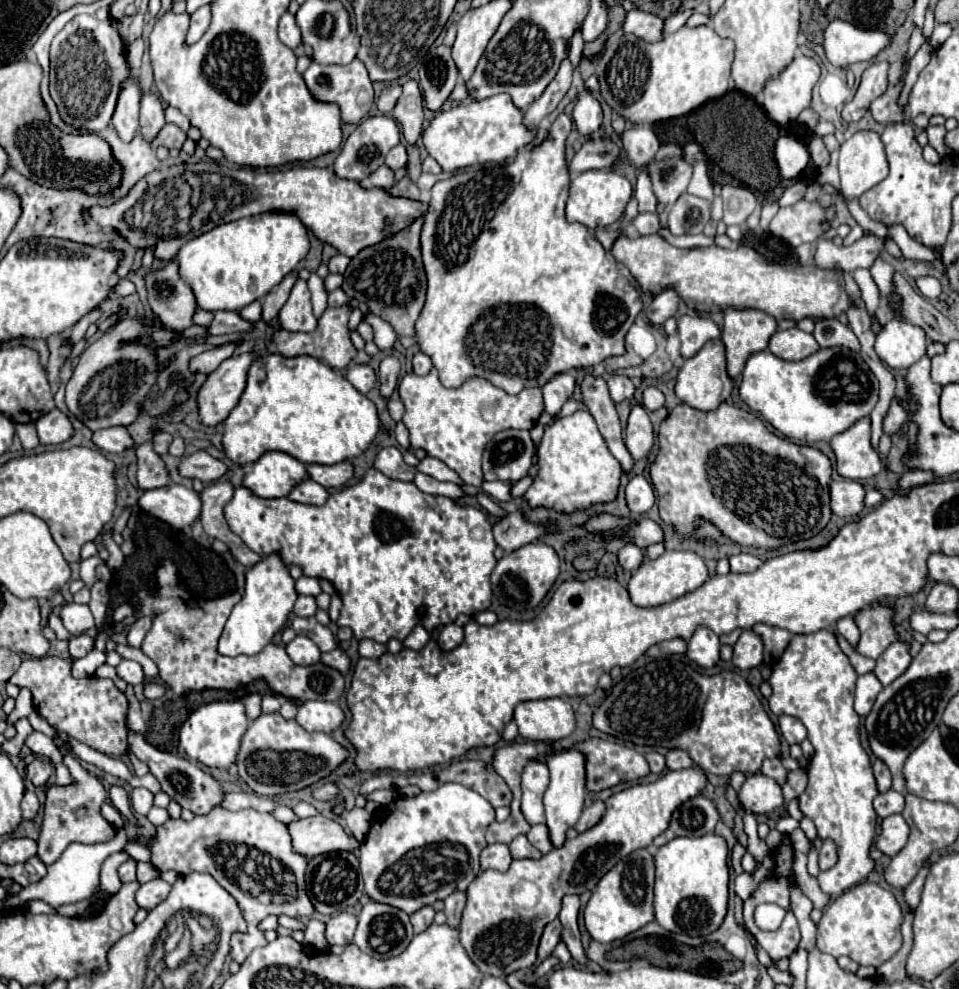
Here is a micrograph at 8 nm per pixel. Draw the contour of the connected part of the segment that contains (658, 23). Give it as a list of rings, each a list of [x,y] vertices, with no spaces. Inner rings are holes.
[[[633,9],[627,13],[625,23],[623,23],[623,31],[631,33],[631,35],[647,41],[647,43],[657,43],[665,37],[663,19],[659,19],[657,15],[639,11],[639,9]]]

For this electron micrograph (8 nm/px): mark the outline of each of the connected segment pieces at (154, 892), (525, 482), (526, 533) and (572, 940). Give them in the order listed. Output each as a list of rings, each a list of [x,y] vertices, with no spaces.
[[[157,877],[157,879],[141,885],[141,889],[137,891],[137,903],[139,903],[139,907],[151,911],[157,903],[167,899],[169,891],[171,891],[171,885],[167,881]]]
[[[533,459],[533,469],[531,469],[531,473],[529,473],[525,479],[521,479],[519,483],[515,483],[515,485],[511,487],[511,497],[513,497],[513,499],[515,499],[515,497],[519,497],[519,495],[523,495],[523,493],[527,491],[527,487],[531,485],[531,481],[533,481],[535,473],[537,473],[537,465],[535,465],[535,459]]]
[[[509,513],[505,519],[501,519],[499,523],[493,525],[493,535],[495,535],[495,543],[505,551],[511,553],[527,543],[533,543],[535,539],[539,539],[545,533],[543,527],[539,525],[527,525],[521,515],[517,513]]]
[[[565,897],[561,917],[559,917],[561,923],[563,923],[563,941],[569,947],[569,953],[575,961],[583,963],[589,971],[603,971],[603,969],[597,969],[597,965],[589,965],[589,961],[585,961],[585,951],[581,947],[581,935],[579,935],[578,925],[580,908],[580,897]]]

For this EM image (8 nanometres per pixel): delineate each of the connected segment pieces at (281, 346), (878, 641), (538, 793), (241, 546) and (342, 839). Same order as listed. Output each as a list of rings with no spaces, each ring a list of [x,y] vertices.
[[[341,305],[341,307],[327,307],[323,317],[319,319],[319,325],[313,333],[289,333],[289,331],[279,331],[275,333],[273,343],[269,343],[267,351],[277,351],[281,355],[287,357],[295,357],[295,355],[311,355],[317,357],[321,361],[325,361],[329,367],[333,367],[335,371],[341,371],[345,367],[349,367],[349,363],[353,361],[357,349],[353,347],[351,339],[349,339],[349,315],[351,315],[351,307],[349,305]]]
[[[873,603],[855,613],[853,621],[861,631],[861,639],[853,649],[865,657],[877,659],[893,641],[897,641],[897,631],[893,623],[895,613],[897,611],[891,605],[881,603]]]
[[[531,759],[521,775],[521,789],[523,789],[523,801],[521,811],[525,819],[535,825],[545,821],[543,813],[543,793],[549,787],[549,769],[541,759]]]
[[[217,481],[215,485],[209,485],[201,491],[201,523],[203,529],[209,537],[223,541],[229,551],[235,555],[235,559],[239,563],[243,563],[245,567],[255,565],[257,561],[261,561],[261,555],[253,553],[227,525],[225,517],[223,517],[223,507],[225,503],[231,499],[233,495],[233,485],[229,481]]]
[[[323,815],[289,823],[293,849],[305,857],[317,857],[331,851],[357,851],[363,843],[347,833],[337,821]]]

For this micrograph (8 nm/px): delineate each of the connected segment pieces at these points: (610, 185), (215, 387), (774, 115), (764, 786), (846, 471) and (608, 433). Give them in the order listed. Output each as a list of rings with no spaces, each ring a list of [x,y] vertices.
[[[595,169],[595,171],[579,173],[571,179],[569,199],[567,199],[567,221],[569,223],[581,223],[591,231],[613,225],[623,215],[625,205],[631,199],[631,195],[633,195],[631,183],[617,171]]]
[[[239,355],[225,359],[213,373],[207,375],[205,383],[201,385],[197,393],[197,407],[199,407],[199,419],[207,427],[215,427],[231,413],[231,409],[237,405],[245,381],[247,381],[247,369],[257,355]]]
[[[797,55],[781,73],[781,77],[773,77],[773,81],[769,81],[769,85],[765,85],[763,89],[763,107],[767,111],[767,115],[779,123],[779,125],[789,125],[793,123],[803,109],[807,109],[811,105],[811,93],[813,87],[819,79],[819,65],[815,59],[805,57],[805,55]]]
[[[761,773],[747,775],[745,783],[739,789],[737,799],[739,799],[741,807],[753,815],[765,815],[783,805],[781,787],[773,779],[761,775]]]
[[[863,417],[847,431],[831,439],[831,449],[837,457],[837,471],[847,479],[867,479],[877,475],[883,465],[871,445],[871,419]]]
[[[589,375],[581,383],[581,391],[583,391],[583,403],[587,405],[589,413],[595,417],[599,433],[603,435],[609,451],[621,463],[623,471],[631,473],[635,461],[633,461],[633,457],[629,455],[629,451],[623,443],[619,417],[617,417],[617,411],[615,411],[615,403],[609,397],[607,383],[601,377]]]

